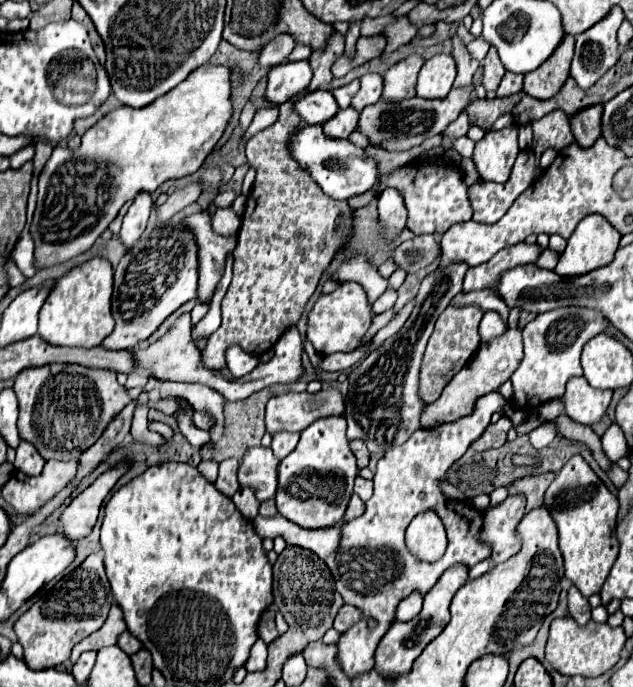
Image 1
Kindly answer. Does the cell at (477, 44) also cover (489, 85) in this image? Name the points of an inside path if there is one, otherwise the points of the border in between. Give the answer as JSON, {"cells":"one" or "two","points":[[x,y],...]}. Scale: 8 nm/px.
{"cells":"two","points":[[481,62],[486,58],[486,55],[488,54],[489,48],[491,46]]}

